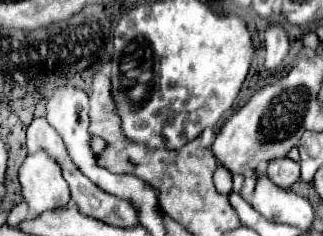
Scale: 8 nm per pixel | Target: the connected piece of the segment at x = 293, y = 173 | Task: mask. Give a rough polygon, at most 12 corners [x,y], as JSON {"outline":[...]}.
{"outline":[[289,157],[271,159],[267,175],[289,189],[299,179],[299,163]]}

